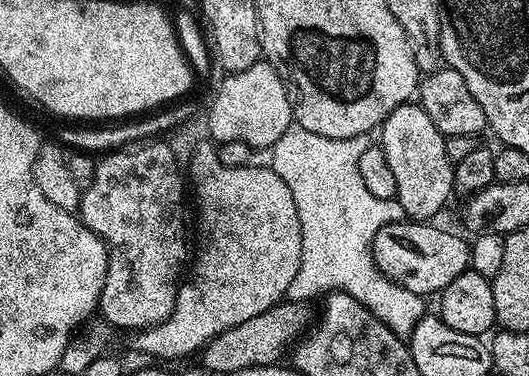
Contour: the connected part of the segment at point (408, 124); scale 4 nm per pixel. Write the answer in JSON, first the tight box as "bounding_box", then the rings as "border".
{"bounding_box":[379,102,454,222],"border":[[[409,102],[398,106],[391,112],[379,129],[379,147],[390,162],[394,173],[394,182],[398,182],[396,200],[402,206],[405,217],[416,222],[428,222],[444,208],[444,203],[454,196],[452,187],[452,170],[454,164],[448,160],[445,137],[430,122],[430,114],[420,107],[419,103]]]}

